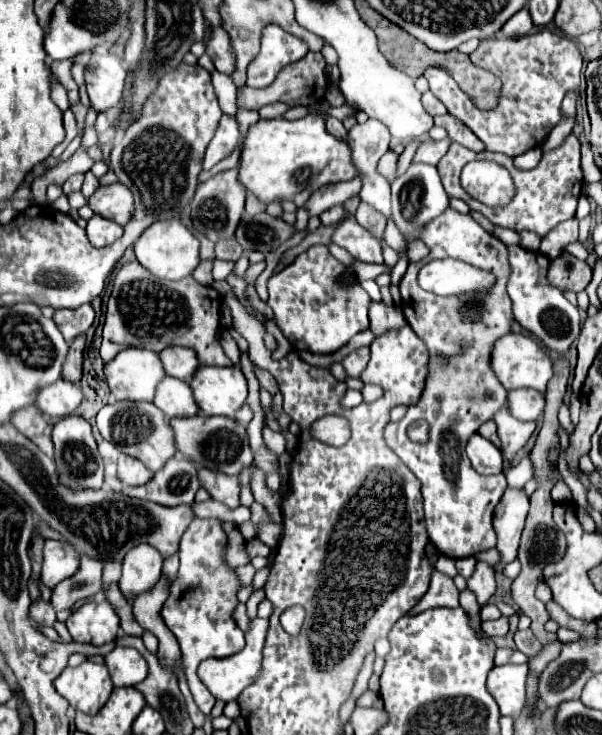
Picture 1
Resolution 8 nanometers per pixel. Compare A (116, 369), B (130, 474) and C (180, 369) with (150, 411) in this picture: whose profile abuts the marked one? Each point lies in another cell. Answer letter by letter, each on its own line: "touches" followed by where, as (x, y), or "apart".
A: touches (136, 400)
B: touches (140, 461)
C: apart

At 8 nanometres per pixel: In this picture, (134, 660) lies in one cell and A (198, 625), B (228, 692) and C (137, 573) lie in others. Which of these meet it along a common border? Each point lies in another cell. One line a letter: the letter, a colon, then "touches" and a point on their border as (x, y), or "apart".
A: apart
B: apart
C: apart

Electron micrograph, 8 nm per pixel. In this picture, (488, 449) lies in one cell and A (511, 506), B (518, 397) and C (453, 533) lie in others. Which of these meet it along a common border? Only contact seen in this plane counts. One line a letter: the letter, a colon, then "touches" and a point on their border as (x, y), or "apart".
A: apart
B: apart
C: touches (471, 463)

